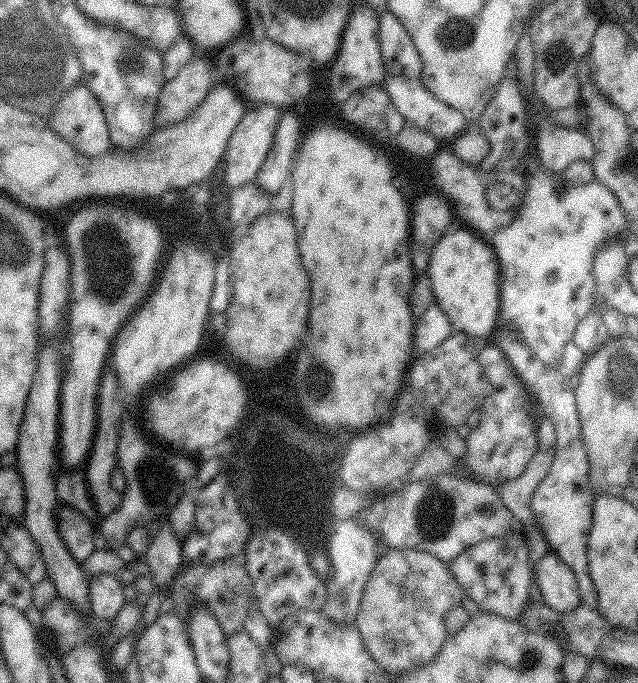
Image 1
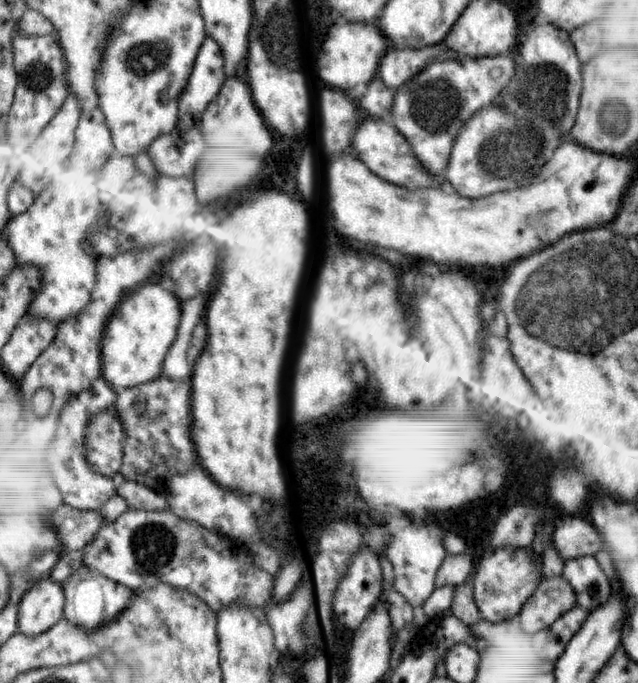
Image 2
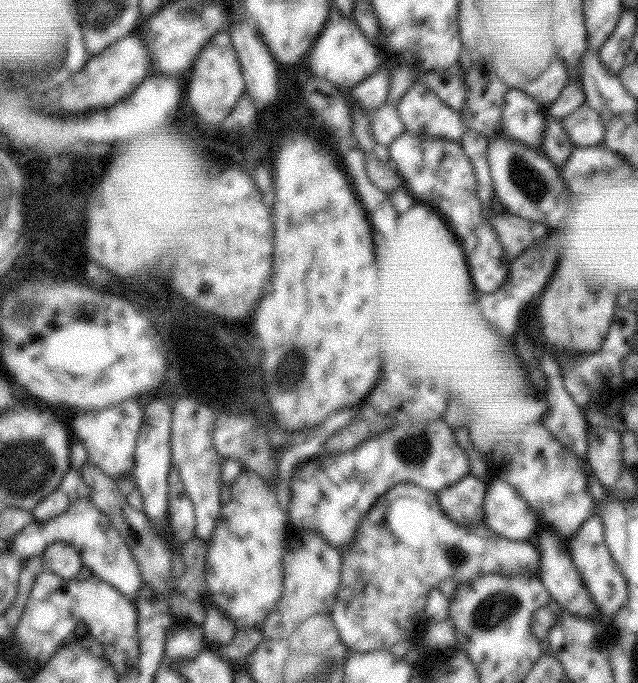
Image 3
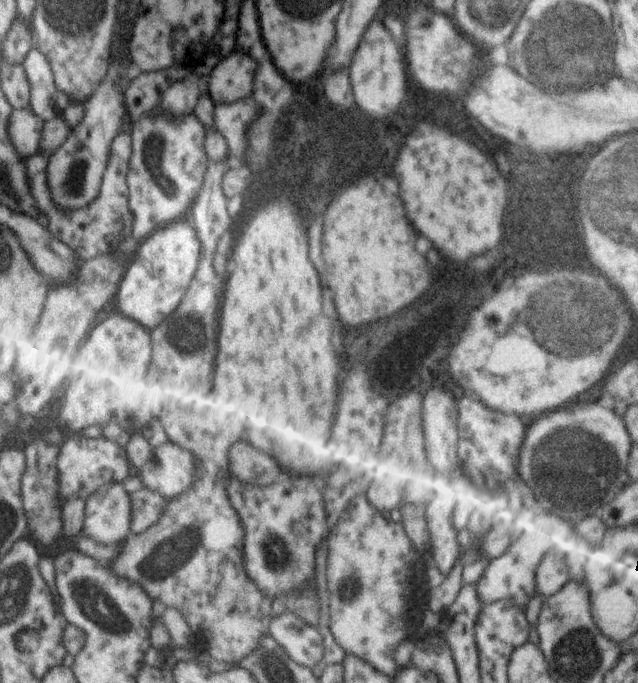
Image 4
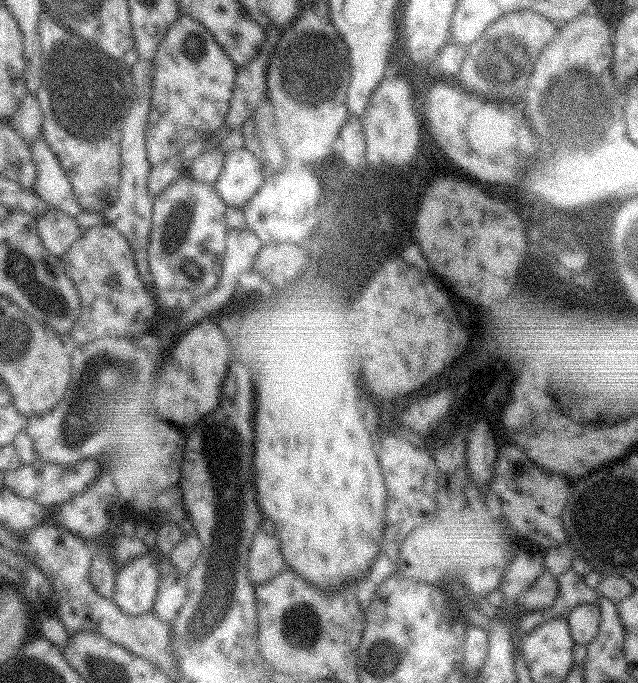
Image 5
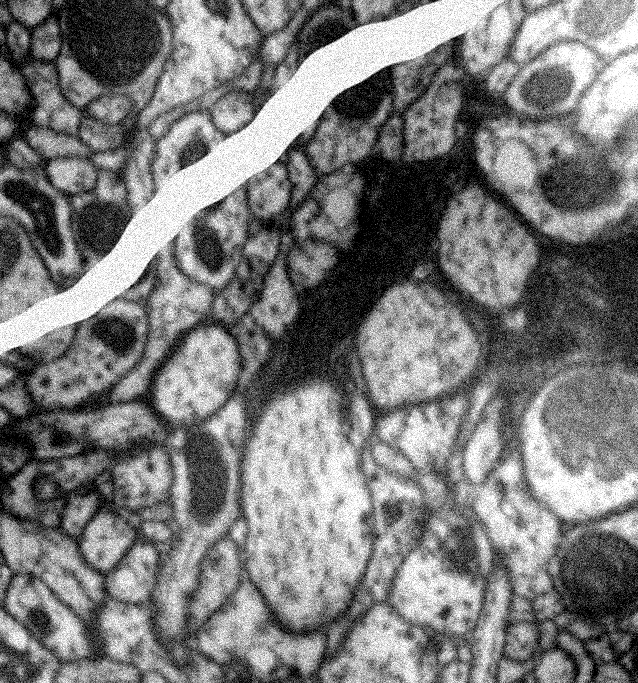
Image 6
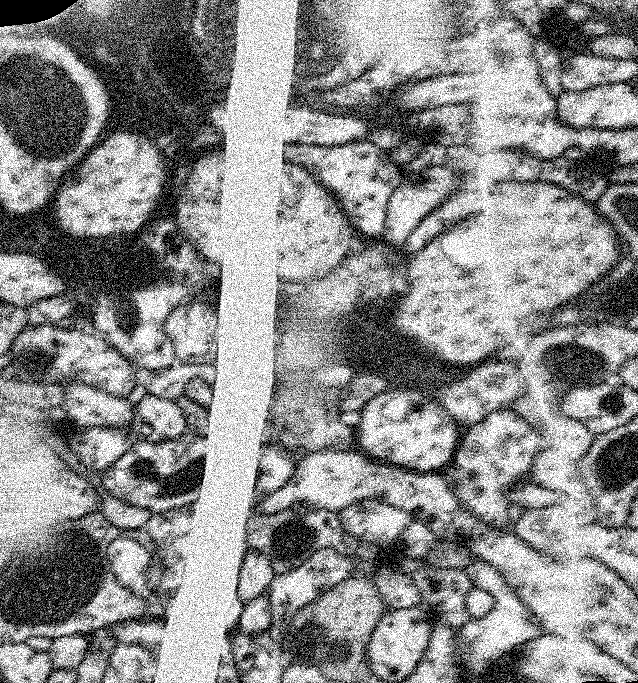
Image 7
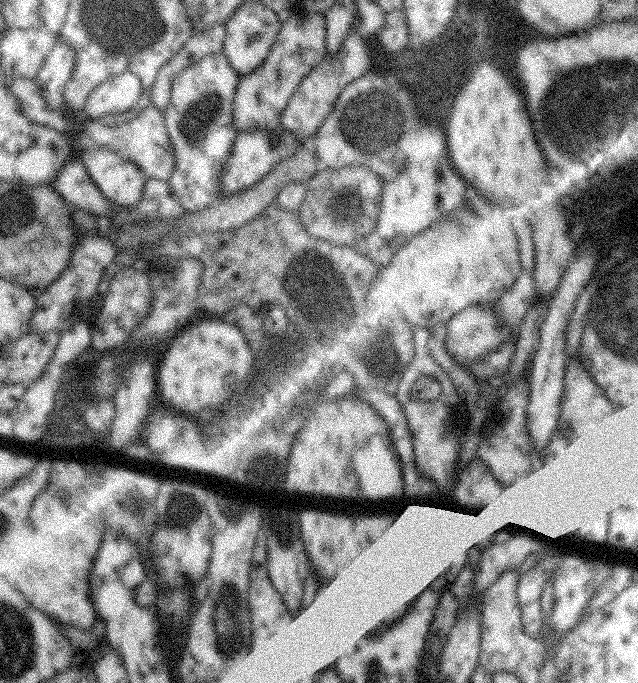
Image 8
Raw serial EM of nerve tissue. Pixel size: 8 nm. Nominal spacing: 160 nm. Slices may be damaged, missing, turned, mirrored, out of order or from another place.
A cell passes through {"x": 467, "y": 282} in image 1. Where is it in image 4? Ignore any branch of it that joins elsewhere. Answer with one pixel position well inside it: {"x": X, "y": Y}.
{"x": 156, "y": 279}

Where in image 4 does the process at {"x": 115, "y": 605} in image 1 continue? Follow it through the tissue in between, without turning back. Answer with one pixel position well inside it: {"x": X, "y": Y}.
{"x": 553, "y": 573}

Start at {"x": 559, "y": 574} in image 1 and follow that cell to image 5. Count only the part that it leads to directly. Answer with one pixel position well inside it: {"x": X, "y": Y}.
{"x": 137, "y": 583}

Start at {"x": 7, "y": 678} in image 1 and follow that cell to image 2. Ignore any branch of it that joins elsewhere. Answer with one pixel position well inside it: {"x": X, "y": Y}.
{"x": 594, "y": 645}

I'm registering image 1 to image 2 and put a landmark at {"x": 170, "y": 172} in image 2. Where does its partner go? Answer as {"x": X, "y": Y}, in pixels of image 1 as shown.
{"x": 415, "y": 135}

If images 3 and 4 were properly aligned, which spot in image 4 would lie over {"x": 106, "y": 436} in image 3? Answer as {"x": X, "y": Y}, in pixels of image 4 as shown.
{"x": 479, "y": 447}

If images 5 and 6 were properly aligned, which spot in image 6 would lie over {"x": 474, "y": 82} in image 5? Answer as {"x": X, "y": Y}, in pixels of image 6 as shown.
{"x": 506, "y": 112}

